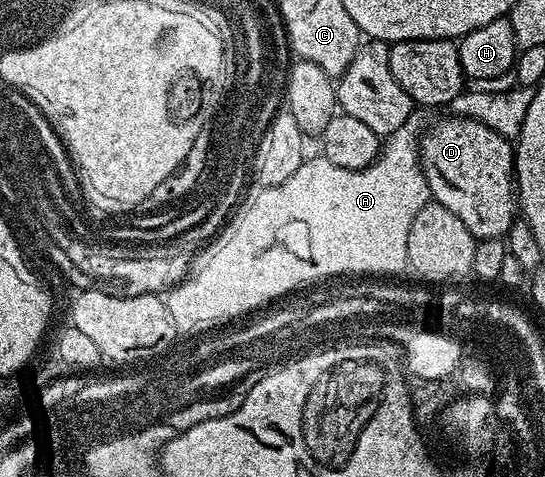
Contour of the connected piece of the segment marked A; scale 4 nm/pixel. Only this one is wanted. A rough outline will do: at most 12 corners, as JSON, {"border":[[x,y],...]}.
{"border":[[415,117],[360,171],[256,186],[166,292],[184,329],[395,277],[431,199]]}

